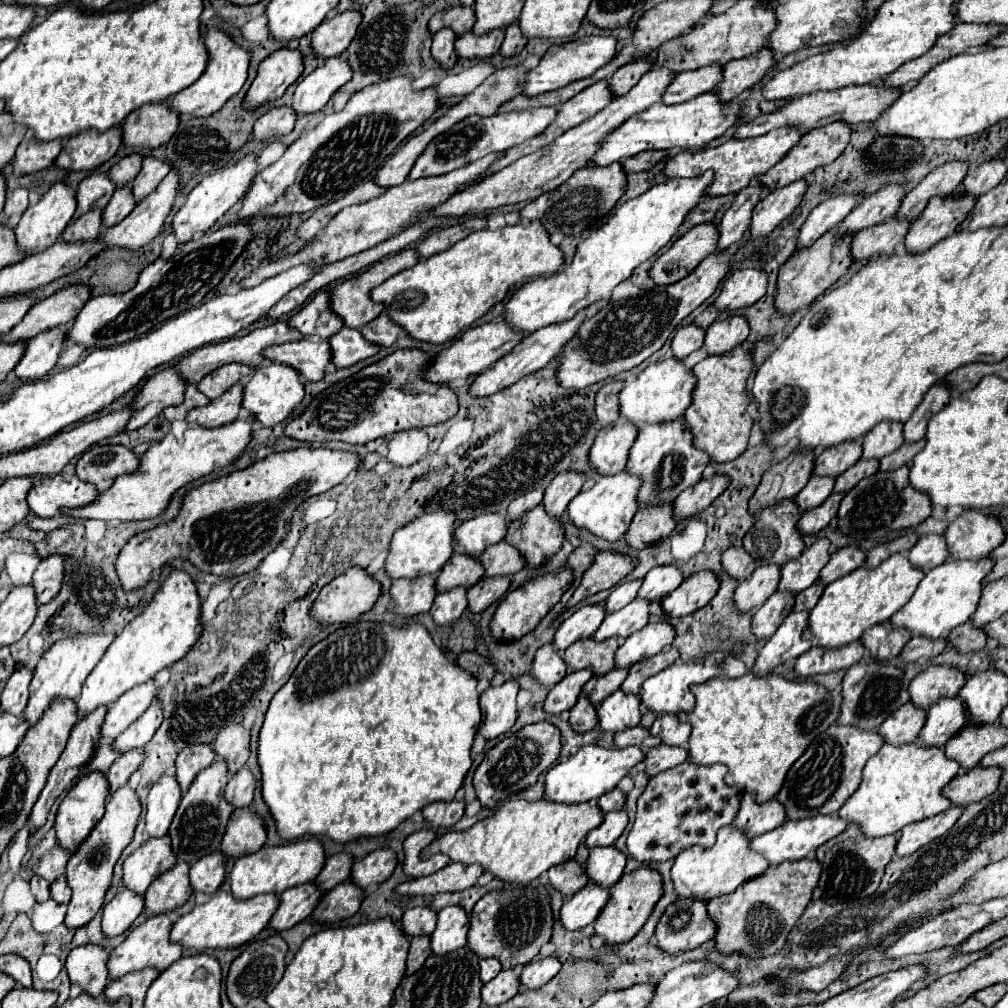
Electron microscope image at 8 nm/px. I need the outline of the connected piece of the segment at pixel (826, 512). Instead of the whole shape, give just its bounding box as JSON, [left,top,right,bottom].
[798,492,844,534]

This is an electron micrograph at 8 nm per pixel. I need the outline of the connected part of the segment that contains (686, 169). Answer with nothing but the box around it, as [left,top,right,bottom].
[664,128,800,198]

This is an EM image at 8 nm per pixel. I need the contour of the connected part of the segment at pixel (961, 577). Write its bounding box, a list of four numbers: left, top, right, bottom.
[890,556,994,638]

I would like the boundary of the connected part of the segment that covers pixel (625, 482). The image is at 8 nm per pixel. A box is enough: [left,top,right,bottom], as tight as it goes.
[568,472,638,540]

